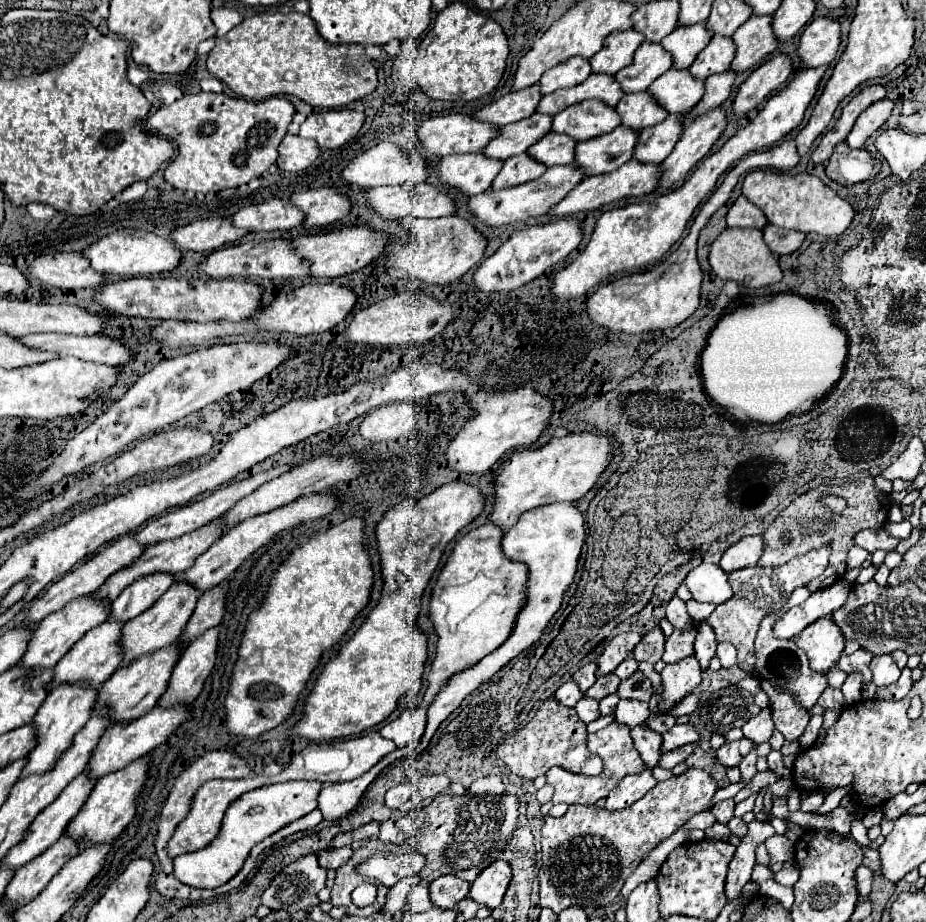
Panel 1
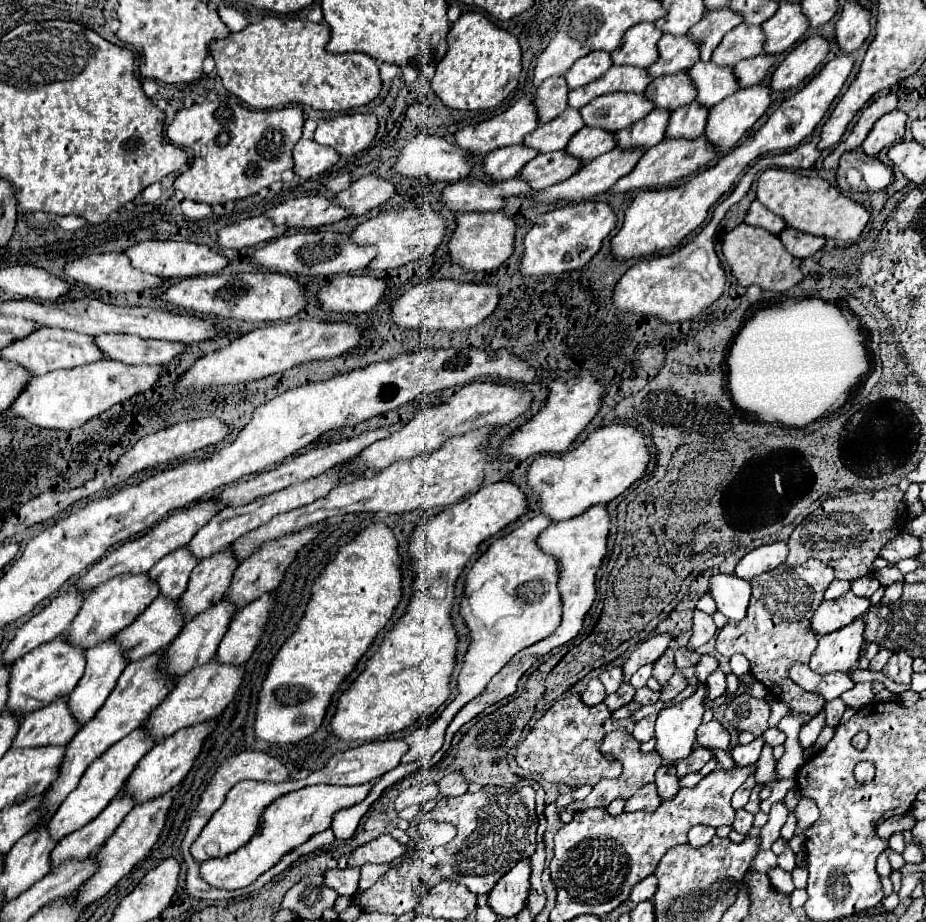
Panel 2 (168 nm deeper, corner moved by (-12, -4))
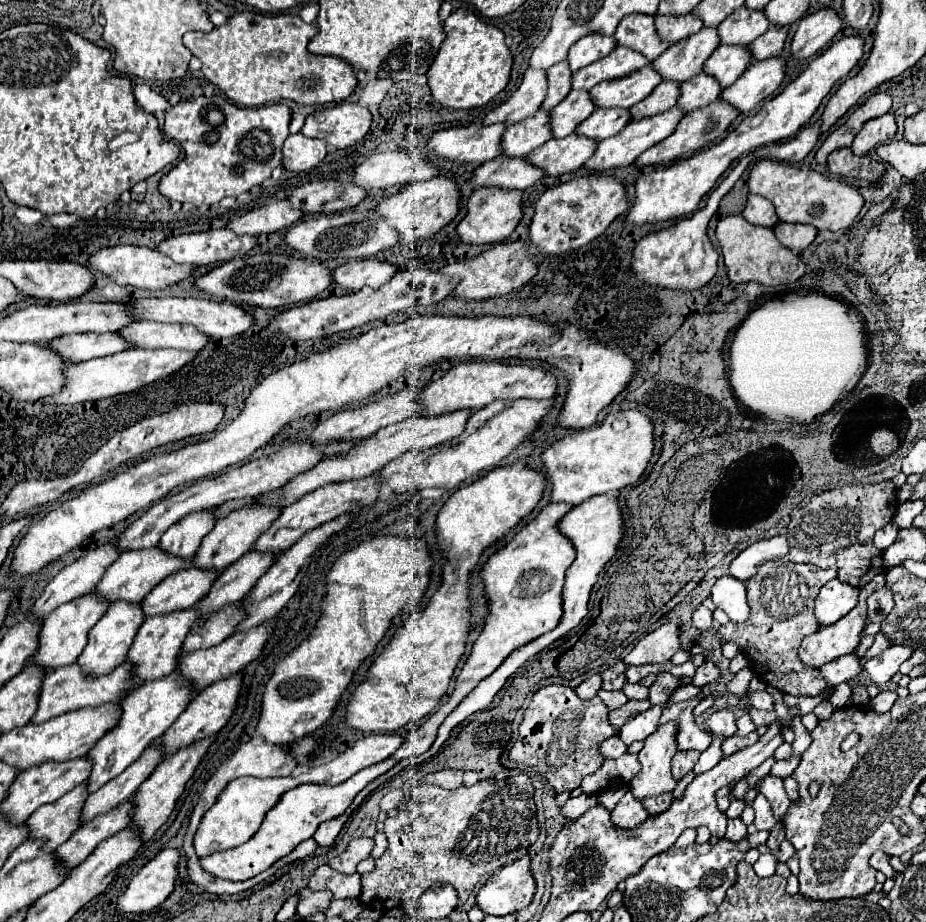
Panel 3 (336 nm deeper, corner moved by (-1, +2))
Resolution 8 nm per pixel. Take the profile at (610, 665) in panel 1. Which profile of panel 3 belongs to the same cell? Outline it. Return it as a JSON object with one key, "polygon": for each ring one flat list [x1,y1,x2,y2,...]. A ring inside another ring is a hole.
{"polygon":[[663,624,657,630,641,638,635,648,625,654,623,662,629,666,639,664,663,664,679,650,679,626]]}

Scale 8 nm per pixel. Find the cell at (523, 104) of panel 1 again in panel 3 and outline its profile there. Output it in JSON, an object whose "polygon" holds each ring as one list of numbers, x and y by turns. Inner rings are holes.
{"polygon":[[559,62,547,70,547,98,541,104,543,110,557,106,571,90,571,70,567,62]]}

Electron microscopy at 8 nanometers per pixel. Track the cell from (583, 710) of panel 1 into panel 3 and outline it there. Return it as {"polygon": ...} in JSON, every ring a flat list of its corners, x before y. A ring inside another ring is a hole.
{"polygon":[[615,732,615,736,603,740,603,744,601,744,601,754,605,758,619,758,621,754,625,754,625,750,627,750,627,744,619,738,619,732]]}

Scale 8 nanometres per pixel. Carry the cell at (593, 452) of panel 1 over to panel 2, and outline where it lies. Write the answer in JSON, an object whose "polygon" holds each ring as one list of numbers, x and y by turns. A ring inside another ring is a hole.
{"polygon":[[612,424,592,432,580,446,562,454,542,454,528,470,528,484,542,502,542,512,554,522,584,514,590,506,608,504,636,480,640,480,650,462,650,450,644,434,634,426]]}

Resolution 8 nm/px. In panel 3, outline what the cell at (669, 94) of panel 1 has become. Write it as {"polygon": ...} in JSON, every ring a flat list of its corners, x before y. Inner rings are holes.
{"polygon":[[719,46,713,50,713,54,707,58,703,72,713,76,721,88,727,88,733,84,751,62,751,54,745,46]]}

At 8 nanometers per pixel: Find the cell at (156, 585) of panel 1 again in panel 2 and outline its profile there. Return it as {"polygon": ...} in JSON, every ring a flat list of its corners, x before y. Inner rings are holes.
{"polygon":[[180,546,162,558,148,574,160,586,160,594,168,598,180,598,186,590,192,568,198,564,198,558,188,550,188,546]]}

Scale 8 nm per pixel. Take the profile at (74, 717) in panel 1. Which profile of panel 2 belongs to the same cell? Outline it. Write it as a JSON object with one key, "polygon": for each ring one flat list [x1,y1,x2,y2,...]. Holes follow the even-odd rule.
{"polygon":[[108,638,104,642,100,642,98,646,90,648,86,652,86,672,82,676,82,680,78,682,78,686,72,690,70,694,70,710,74,712,76,720,80,720,82,724,90,722,90,718,94,718,94,714,98,712,98,708,106,702,106,698,110,696,110,692,116,686,116,680,120,678,122,670,126,668,126,652,122,652,124,648,120,646,120,642,116,638]]}

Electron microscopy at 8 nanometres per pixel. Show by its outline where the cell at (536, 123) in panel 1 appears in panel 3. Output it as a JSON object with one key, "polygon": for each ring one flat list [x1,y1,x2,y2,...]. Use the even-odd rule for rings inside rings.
{"polygon":[[571,90,567,98,549,112,549,126,553,138,569,136,581,124,581,120,585,120,593,110,595,106,587,90]]}

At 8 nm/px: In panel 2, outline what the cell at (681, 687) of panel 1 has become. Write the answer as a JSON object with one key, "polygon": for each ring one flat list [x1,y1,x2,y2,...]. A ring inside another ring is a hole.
{"polygon":[[700,684,696,694,664,708,656,720,656,752,662,758,662,766,674,766,680,760,688,758,694,750,696,728,702,722,704,706,702,698,706,696,706,684]]}

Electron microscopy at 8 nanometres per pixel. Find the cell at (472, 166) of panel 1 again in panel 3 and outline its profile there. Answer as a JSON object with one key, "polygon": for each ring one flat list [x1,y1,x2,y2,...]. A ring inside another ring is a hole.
{"polygon":[[537,110,535,116,507,126,501,138,501,156,523,158,531,150,545,144,551,138,551,130,547,124,549,124,549,112]]}

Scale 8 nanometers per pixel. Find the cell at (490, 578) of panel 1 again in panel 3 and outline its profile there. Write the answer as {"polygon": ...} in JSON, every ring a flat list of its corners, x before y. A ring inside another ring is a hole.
{"polygon":[[547,504,541,508,541,512,525,524,511,542,507,542,503,548,499,548,495,554,489,556,489,560,483,564,479,578,485,588,487,608,489,616,485,618,485,628,481,630,479,638,473,644,473,650,461,668,455,690,449,696,449,700,439,706,435,714,431,714,419,728,415,728,401,748,391,756,395,760,419,756,431,748,437,736,437,728,447,718,449,712,455,710,455,706,483,680,487,678,515,648,539,638,541,634,549,632,559,624,559,618,563,614,561,608,561,588,563,588,563,576,565,570,575,560,575,548,573,544,557,532,557,522,571,510,573,506,567,504]]}

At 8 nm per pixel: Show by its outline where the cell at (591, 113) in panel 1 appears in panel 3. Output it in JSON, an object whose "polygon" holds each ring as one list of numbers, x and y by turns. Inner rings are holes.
{"polygon":[[645,66,625,78,597,84,589,90,589,96,595,108,631,108,645,100,659,82,661,76,651,66]]}

